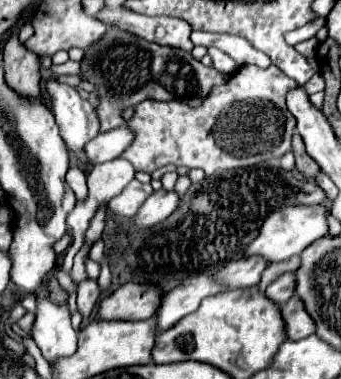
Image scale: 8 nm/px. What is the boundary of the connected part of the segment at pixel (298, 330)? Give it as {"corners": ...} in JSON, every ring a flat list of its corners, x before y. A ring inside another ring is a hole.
{"corners":[[293,296,287,304,281,306,281,316,285,322,287,340,301,340,315,334,315,322,305,312,305,306,297,296]]}

